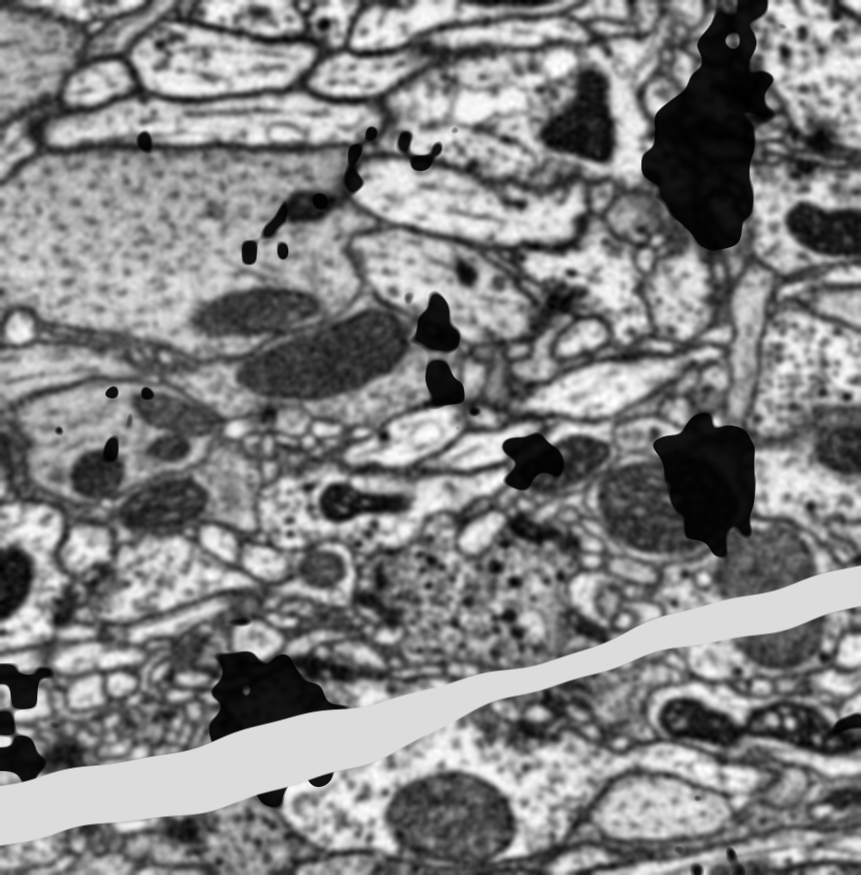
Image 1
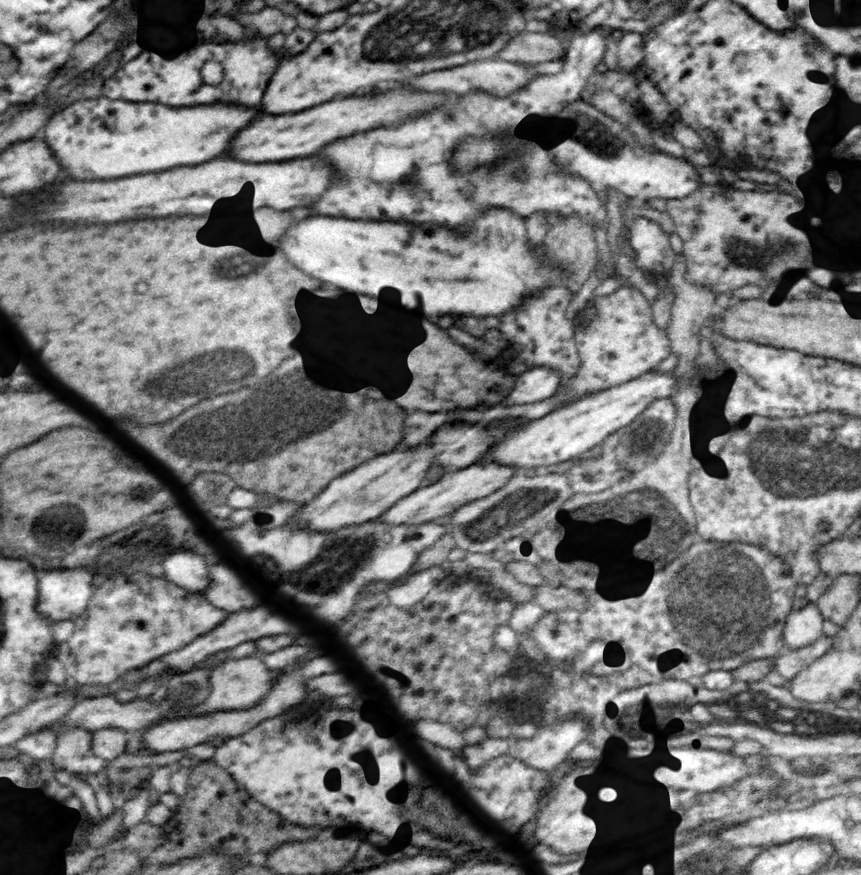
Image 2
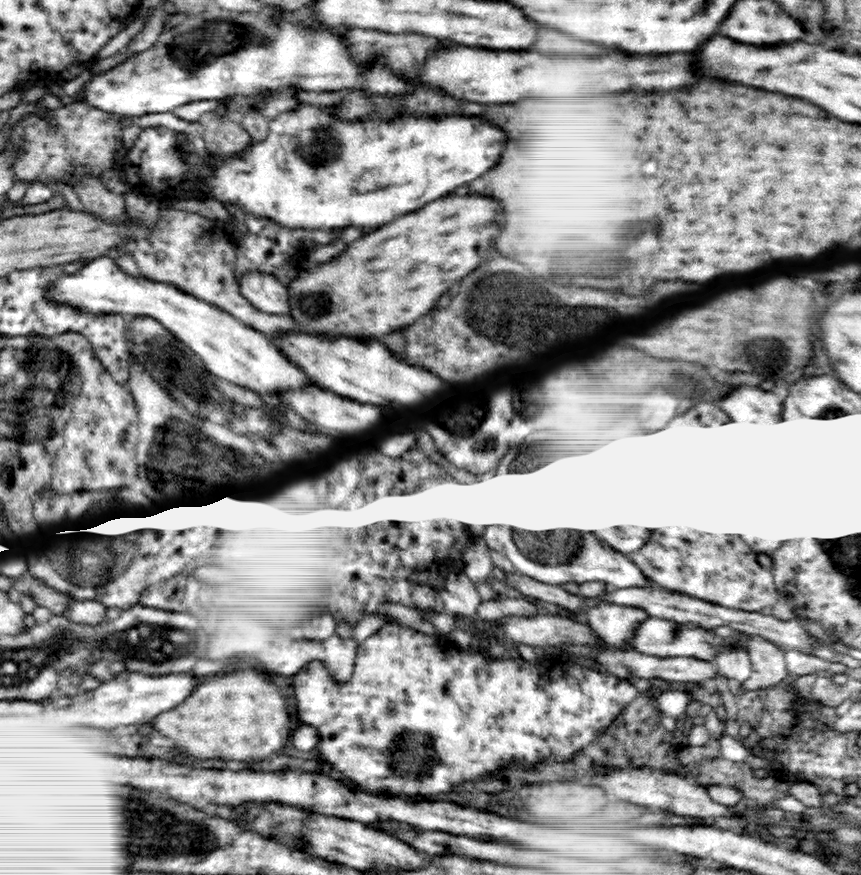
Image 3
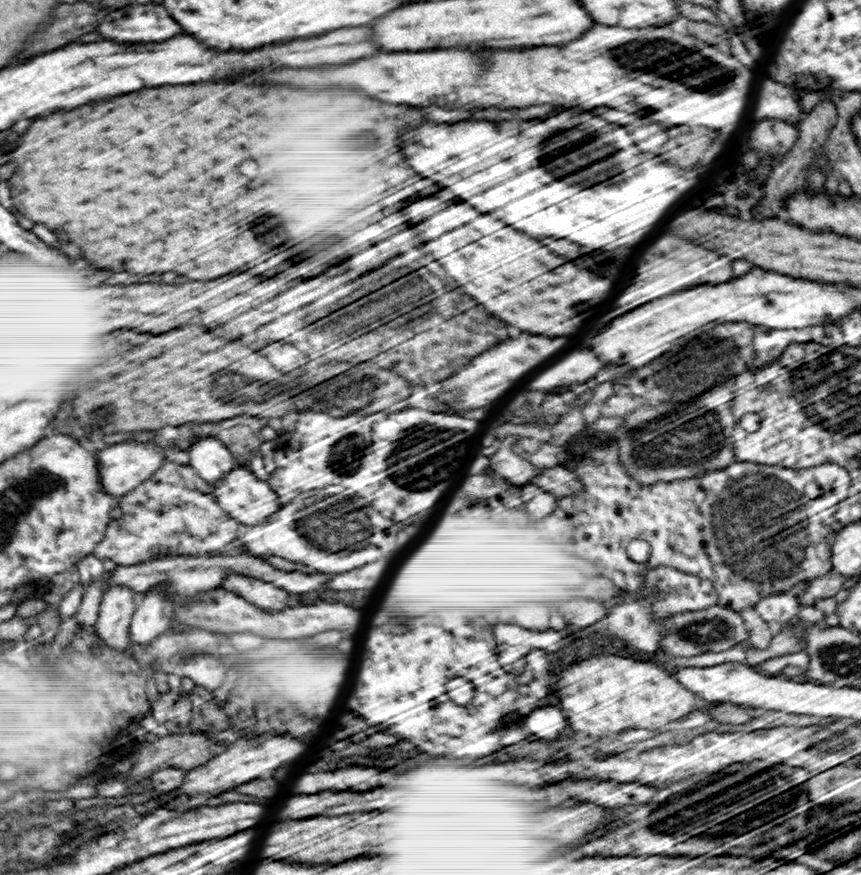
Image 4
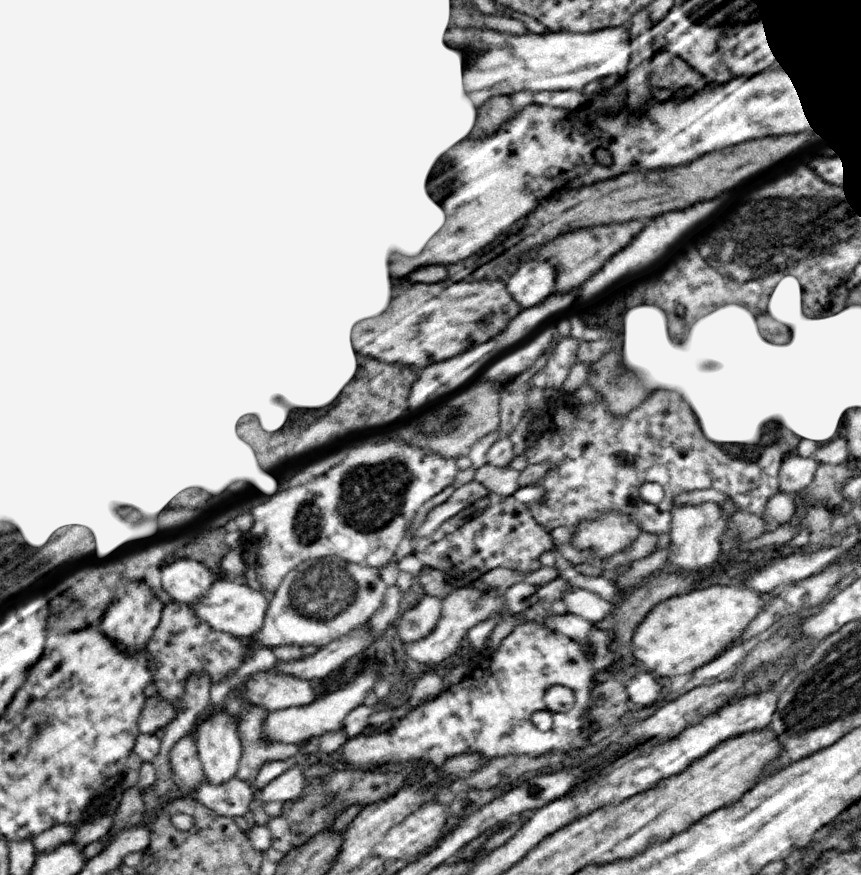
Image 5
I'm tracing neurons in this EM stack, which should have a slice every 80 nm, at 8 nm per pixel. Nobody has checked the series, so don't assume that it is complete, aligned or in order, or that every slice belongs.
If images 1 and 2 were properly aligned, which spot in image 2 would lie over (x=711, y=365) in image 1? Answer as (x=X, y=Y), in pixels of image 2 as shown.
(x=648, y=397)

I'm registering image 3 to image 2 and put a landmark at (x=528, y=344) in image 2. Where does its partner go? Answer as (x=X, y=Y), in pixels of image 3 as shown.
(x=281, y=253)

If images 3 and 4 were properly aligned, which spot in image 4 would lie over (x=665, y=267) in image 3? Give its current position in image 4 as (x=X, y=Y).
(x=229, y=262)

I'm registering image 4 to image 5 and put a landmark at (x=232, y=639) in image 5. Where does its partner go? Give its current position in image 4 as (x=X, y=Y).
(x=222, y=520)

